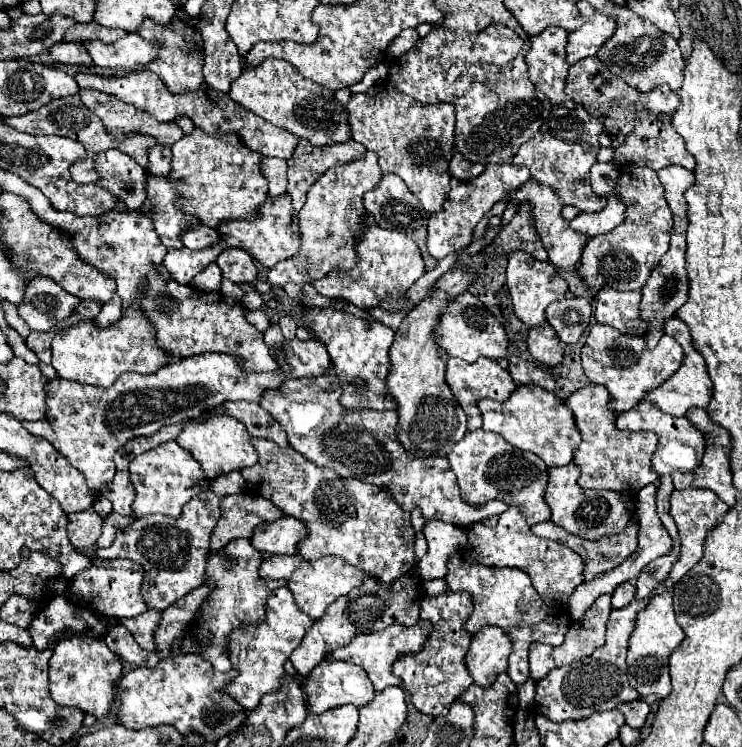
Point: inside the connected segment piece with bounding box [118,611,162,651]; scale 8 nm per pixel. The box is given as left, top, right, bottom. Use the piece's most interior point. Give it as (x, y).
(142, 626)

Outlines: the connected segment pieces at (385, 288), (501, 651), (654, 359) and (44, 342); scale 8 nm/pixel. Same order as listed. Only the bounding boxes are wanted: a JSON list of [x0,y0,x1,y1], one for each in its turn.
[[314,213,424,309],[466,627,512,687],[582,325,682,413],[26,331,52,363]]

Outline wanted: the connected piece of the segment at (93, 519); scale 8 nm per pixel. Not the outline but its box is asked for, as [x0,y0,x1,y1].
[67,509,102,543]

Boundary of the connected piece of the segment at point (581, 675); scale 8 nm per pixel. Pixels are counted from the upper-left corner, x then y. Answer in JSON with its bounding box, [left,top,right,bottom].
[534,601,648,723]

